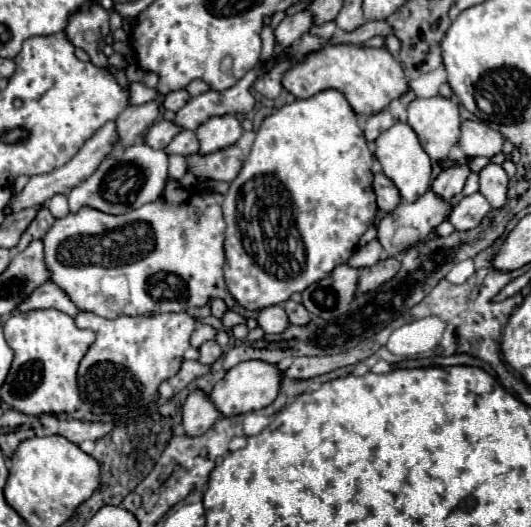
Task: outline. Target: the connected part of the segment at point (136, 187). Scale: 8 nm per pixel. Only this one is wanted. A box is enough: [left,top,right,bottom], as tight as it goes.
[69,142,167,214]

